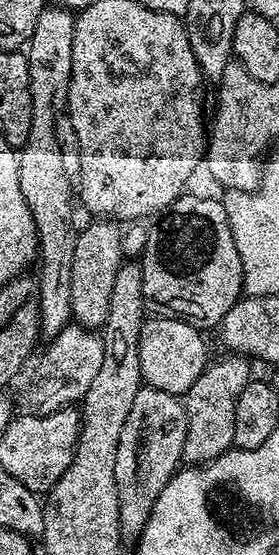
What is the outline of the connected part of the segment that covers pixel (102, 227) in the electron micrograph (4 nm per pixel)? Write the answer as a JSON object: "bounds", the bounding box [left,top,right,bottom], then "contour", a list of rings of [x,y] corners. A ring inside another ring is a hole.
{"bounds":[70,220,125,330],"contour":[[[92,220],[85,230],[83,227],[77,233],[74,244],[74,276],[70,280],[70,304],[72,317],[79,325],[88,330],[103,327],[106,316],[110,316],[110,292],[114,292],[114,276],[118,276],[118,268],[125,260],[122,230],[115,221]]]}

